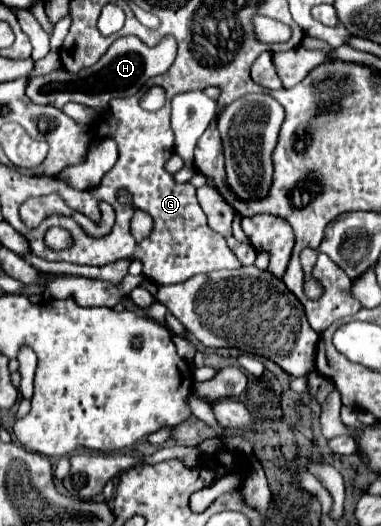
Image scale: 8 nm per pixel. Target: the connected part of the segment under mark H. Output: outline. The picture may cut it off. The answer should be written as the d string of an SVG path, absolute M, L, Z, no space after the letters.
M124 36L124 38L118 38L114 46L108 48L108 52L100 58L100 66L84 68L78 74L60 68L60 70L54 70L52 74L32 78L26 94L36 104L52 104L56 108L58 106L62 108L66 102L78 102L94 110L104 110L112 98L126 98L140 92L152 76L164 74L172 66L174 58L176 58L176 42L172 42L170 36L164 38L154 48L148 48L136 36Z

